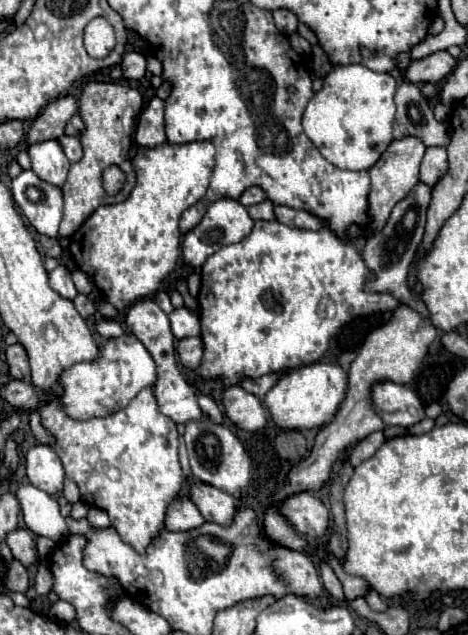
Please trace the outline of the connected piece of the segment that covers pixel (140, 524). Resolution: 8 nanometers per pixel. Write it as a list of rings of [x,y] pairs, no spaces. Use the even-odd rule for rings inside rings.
[[[143,388],[123,410],[107,418],[91,418],[85,422],[77,422],[69,418],[55,402],[43,406],[39,414],[41,414],[41,424],[57,438],[53,450],[61,458],[67,478],[71,478],[79,486],[81,500],[89,506],[97,506],[105,510],[117,534],[125,542],[129,542],[137,552],[143,552],[145,546],[163,530],[165,510],[169,502],[177,498],[183,484],[183,472],[177,458],[177,448],[179,448],[177,428],[171,418],[163,416],[157,410],[153,390]]]

